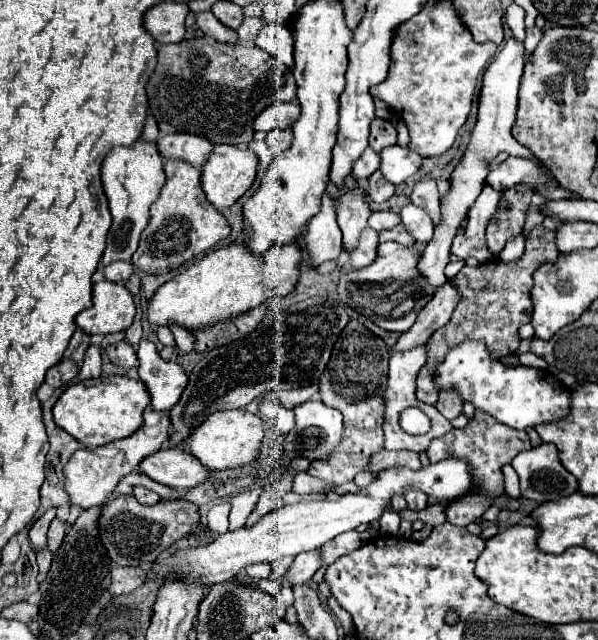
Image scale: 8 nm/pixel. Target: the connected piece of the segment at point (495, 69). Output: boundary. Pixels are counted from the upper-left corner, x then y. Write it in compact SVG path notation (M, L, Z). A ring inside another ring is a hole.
M514 36L506 40L506 44L500 48L500 52L494 56L492 64L486 68L482 76L482 88L478 96L478 122L472 132L472 140L468 144L468 150L456 170L450 176L450 194L442 198L442 222L434 230L434 238L428 242L426 250L422 252L418 260L418 272L430 282L430 286L440 288L446 282L444 268L450 262L450 246L452 238L456 236L456 230L464 224L466 214L474 200L478 198L486 174L490 172L492 160L500 152L508 152L510 156L520 158L532 158L532 152L526 150L522 144L518 144L512 136L512 126L518 112L518 90L520 90L520 78L524 68L524 42L518 42Z

